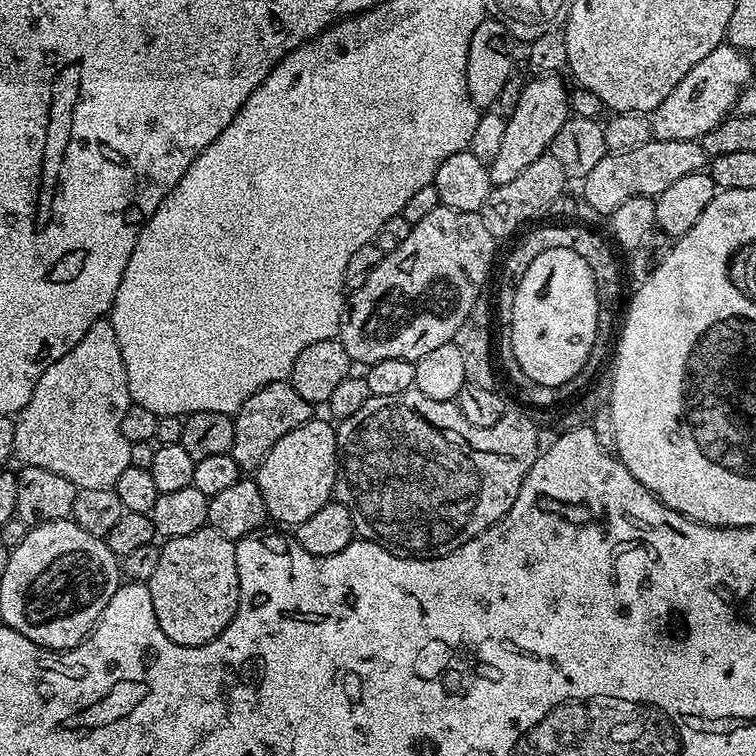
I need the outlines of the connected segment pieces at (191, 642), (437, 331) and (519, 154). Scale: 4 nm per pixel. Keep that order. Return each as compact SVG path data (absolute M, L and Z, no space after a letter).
M207 526L194 530L194 534L182 534L182 538L164 540L160 544L158 567L146 583L150 602L154 602L154 618L158 618L162 634L166 634L170 642L178 642L178 646L202 646L218 638L238 610L240 583L236 545Z
M435 207L413 223L406 242L402 242L398 250L381 255L378 266L370 270L370 278L351 293L338 333L349 361L356 363L357 360L361 366L386 362L386 358L418 361L422 354L453 343L458 326L466 322L466 314L470 314L476 301L481 299L483 292L480 291L488 280L498 241L486 230L486 222L479 212Z
M559 75L540 76L528 80L524 85L522 94L518 98L518 106L514 106L514 114L506 118L506 134L498 150L494 162L488 165L490 182L492 185L511 182L518 178L530 162L534 162L539 156L545 155L551 149L554 134L562 130L562 126L570 115L568 111L569 89L564 88Z

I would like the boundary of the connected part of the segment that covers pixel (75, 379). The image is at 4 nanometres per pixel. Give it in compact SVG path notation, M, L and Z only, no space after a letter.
M96 320L84 337L38 378L30 402L15 417L15 459L24 466L42 466L42 470L62 474L77 490L115 488L122 470L130 467L130 444L122 438L122 414L131 403L112 321Z

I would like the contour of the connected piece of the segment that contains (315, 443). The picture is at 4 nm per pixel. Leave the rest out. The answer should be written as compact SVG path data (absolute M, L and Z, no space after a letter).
M313 418L302 426L290 430L290 434L282 434L278 442L274 442L274 450L266 454L266 462L254 474L258 490L262 490L262 502L266 502L266 510L273 521L280 524L295 526L306 522L310 514L322 510L322 506L330 503L336 486L336 470L338 467L338 453L336 451L336 428L326 421Z

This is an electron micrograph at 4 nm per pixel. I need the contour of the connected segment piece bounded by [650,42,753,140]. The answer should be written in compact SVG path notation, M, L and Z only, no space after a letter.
M725 42L715 48L670 94L650 113L652 135L657 140L699 140L710 130L721 124L727 116L733 115L740 95L748 87L752 76L749 57L739 48Z

